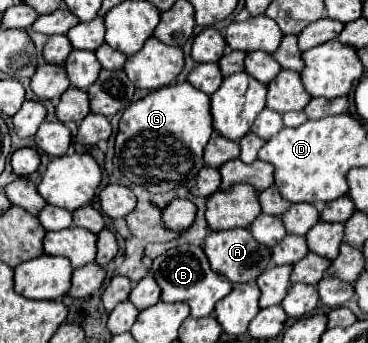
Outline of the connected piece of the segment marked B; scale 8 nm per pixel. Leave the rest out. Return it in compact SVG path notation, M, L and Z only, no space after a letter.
M179 244L171 248L167 254L155 258L151 266L151 274L161 286L161 292L163 292L161 300L163 302L187 302L191 306L191 316L195 318L213 314L215 304L233 290L233 284L223 274L211 270L203 248L191 246L191 244Z

